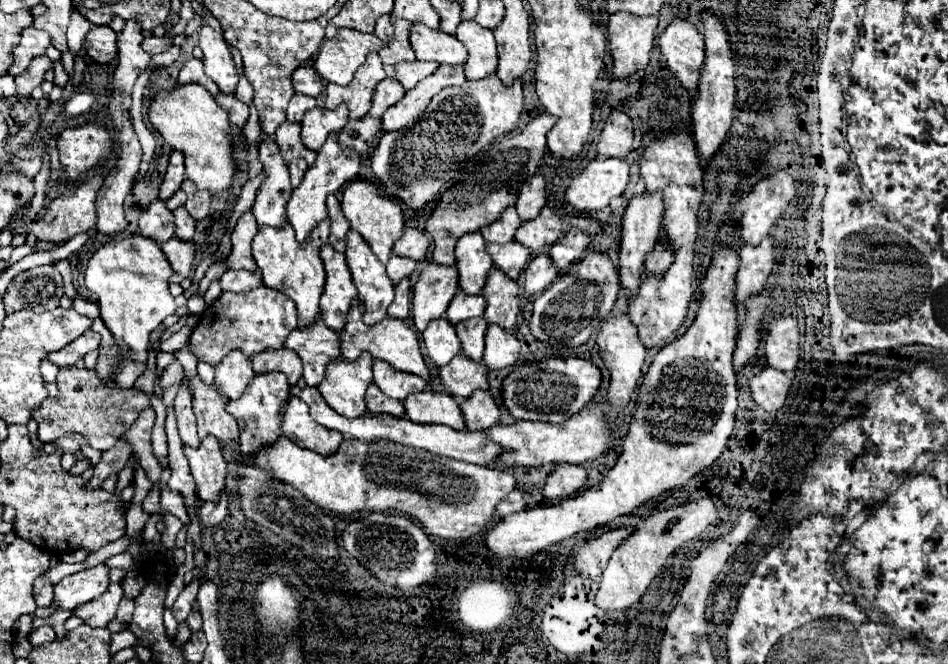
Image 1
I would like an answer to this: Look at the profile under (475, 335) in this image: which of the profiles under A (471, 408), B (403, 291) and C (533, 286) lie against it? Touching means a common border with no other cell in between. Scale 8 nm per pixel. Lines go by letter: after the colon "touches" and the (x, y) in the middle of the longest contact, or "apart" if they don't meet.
A: apart
B: apart
C: apart

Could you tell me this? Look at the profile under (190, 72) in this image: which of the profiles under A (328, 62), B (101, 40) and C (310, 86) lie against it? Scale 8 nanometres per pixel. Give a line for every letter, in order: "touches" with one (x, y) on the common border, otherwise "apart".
A: apart
B: apart
C: apart

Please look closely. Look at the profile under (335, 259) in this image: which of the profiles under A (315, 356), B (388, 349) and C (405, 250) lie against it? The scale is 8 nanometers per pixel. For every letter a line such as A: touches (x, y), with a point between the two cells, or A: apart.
A: touches (329, 327)
B: touches (347, 315)
C: apart

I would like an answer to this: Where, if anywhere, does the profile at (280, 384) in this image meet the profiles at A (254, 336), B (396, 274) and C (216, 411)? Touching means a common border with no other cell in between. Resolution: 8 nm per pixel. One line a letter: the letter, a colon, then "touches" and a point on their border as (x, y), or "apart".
A: apart
B: apart
C: touches (234, 417)

